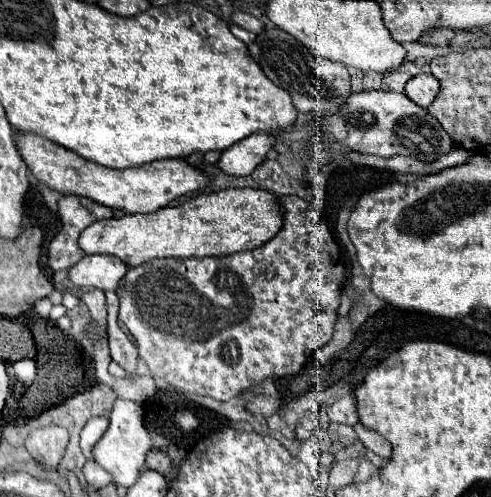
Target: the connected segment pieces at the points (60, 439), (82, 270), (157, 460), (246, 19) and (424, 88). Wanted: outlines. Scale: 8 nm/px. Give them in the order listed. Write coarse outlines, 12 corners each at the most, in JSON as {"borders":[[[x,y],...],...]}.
{"borders":[[[67,429],[29,433],[25,447],[43,471],[65,455]],[[85,255],[69,269],[79,289],[117,289],[127,265]],[[151,451],[147,467],[165,479],[179,477],[177,465],[169,455]],[[233,11],[235,25],[261,33],[263,23],[245,11]],[[429,73],[415,75],[405,95],[419,107],[429,107],[439,83]]]}

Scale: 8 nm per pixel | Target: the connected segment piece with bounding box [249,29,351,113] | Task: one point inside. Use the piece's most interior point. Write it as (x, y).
(314, 84)

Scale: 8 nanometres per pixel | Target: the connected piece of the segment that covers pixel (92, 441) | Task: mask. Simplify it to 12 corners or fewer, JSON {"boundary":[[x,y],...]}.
{"boundary":[[95,417],[81,433],[87,461],[95,461],[91,449],[109,427],[109,417]]}

